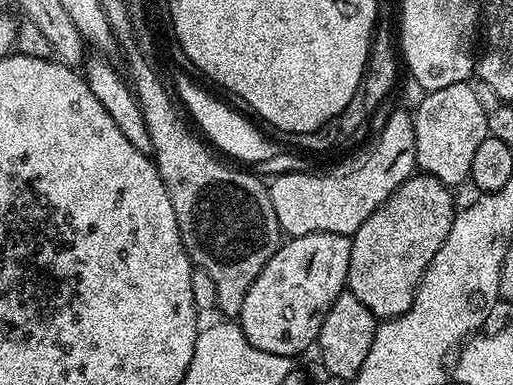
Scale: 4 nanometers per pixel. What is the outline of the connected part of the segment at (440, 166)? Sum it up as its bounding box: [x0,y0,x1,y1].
[412,82,489,186]

